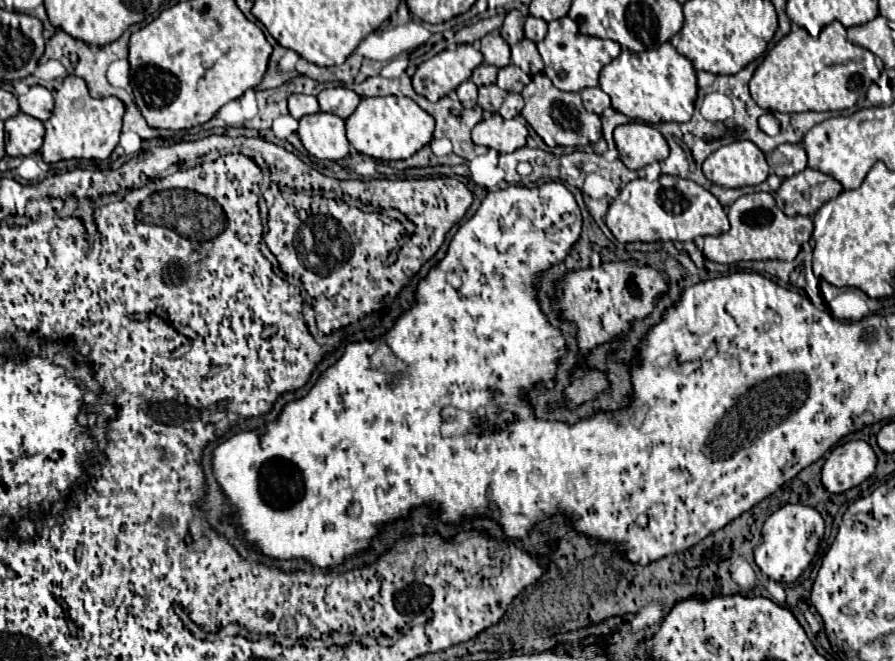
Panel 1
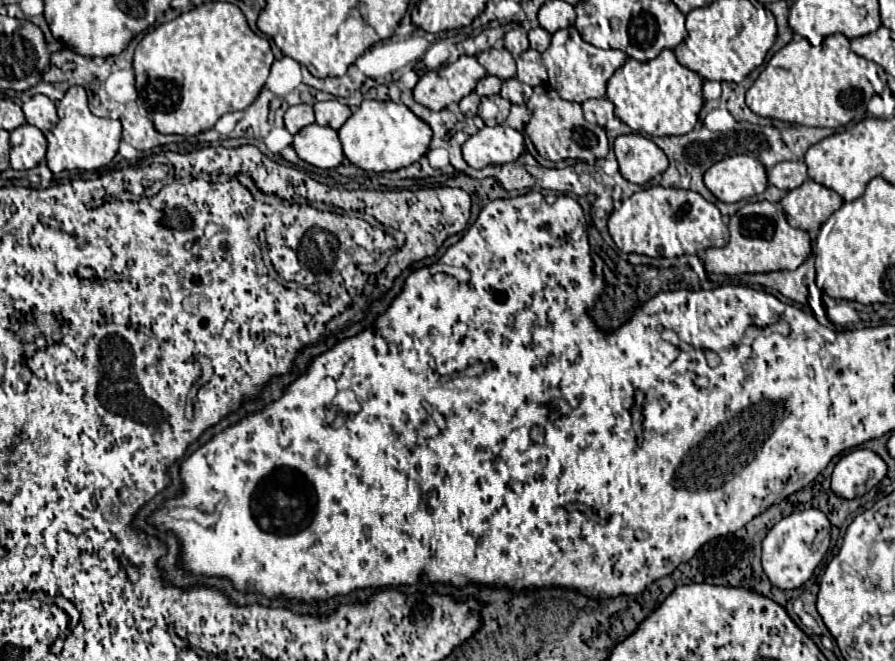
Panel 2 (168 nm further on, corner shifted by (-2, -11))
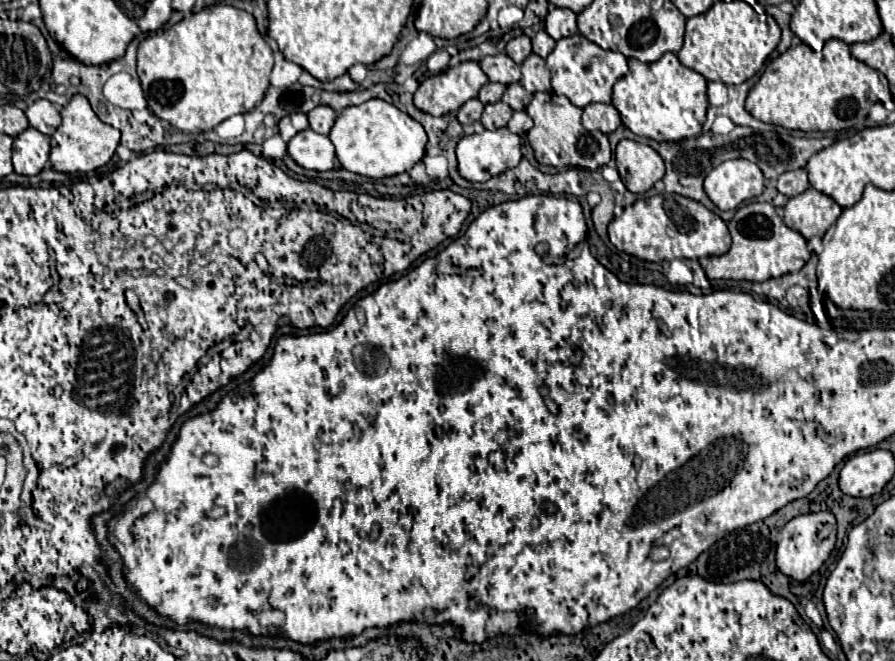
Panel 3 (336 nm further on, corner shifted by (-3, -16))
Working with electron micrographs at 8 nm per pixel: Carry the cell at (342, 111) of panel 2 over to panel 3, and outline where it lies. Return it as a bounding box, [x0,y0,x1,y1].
[309,106,335,134]

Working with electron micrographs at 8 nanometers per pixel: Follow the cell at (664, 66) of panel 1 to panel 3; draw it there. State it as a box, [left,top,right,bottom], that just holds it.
[611,52,707,142]

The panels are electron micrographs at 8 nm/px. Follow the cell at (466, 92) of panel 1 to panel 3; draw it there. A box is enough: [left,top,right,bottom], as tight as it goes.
[457,98,483,124]

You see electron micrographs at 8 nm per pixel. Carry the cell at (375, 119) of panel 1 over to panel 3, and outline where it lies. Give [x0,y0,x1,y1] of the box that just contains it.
[329,98,427,180]

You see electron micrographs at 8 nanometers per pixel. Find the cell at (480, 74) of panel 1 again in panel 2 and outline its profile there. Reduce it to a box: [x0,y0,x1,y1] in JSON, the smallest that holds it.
[476,75,502,97]

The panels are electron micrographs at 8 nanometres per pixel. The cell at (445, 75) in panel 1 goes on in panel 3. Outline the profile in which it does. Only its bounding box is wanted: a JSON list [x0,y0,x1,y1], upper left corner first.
[413,62,489,116]

